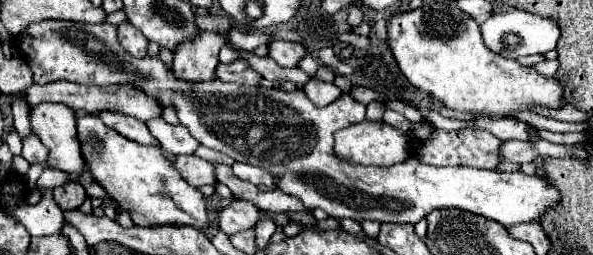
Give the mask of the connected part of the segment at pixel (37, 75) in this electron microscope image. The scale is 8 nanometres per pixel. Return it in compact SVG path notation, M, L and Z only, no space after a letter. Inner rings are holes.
M47 20L43 24L31 24L21 36L21 52L25 62L33 72L35 84L49 84L57 80L67 80L85 86L111 86L111 84L143 84L151 96L159 96L163 106L177 108L179 122L187 126L191 136L199 140L199 144L219 150L237 162L251 162L259 168L275 172L283 184L279 188L291 196L297 196L307 208L323 208L333 218L353 218L353 220L377 220L377 222L411 222L417 224L427 212L437 208L463 208L473 214L481 214L489 220L511 228L523 222L539 222L541 216L555 208L561 202L559 190L549 184L543 176L529 176L523 172L497 172L497 170L475 170L475 168L429 168L425 164L417 164L415 158L409 158L395 168L351 168L351 164L339 160L331 152L333 133L353 123L359 123L366 117L366 106L357 102L353 96L343 94L333 104L319 108L307 100L303 90L283 92L277 88L261 88L261 86L241 86L227 84L221 80L211 80L211 84L183 84L183 80L173 80L171 70L165 68L161 58L131 60L119 42L115 40L115 28L111 24L79 24L79 22L61 22Z

